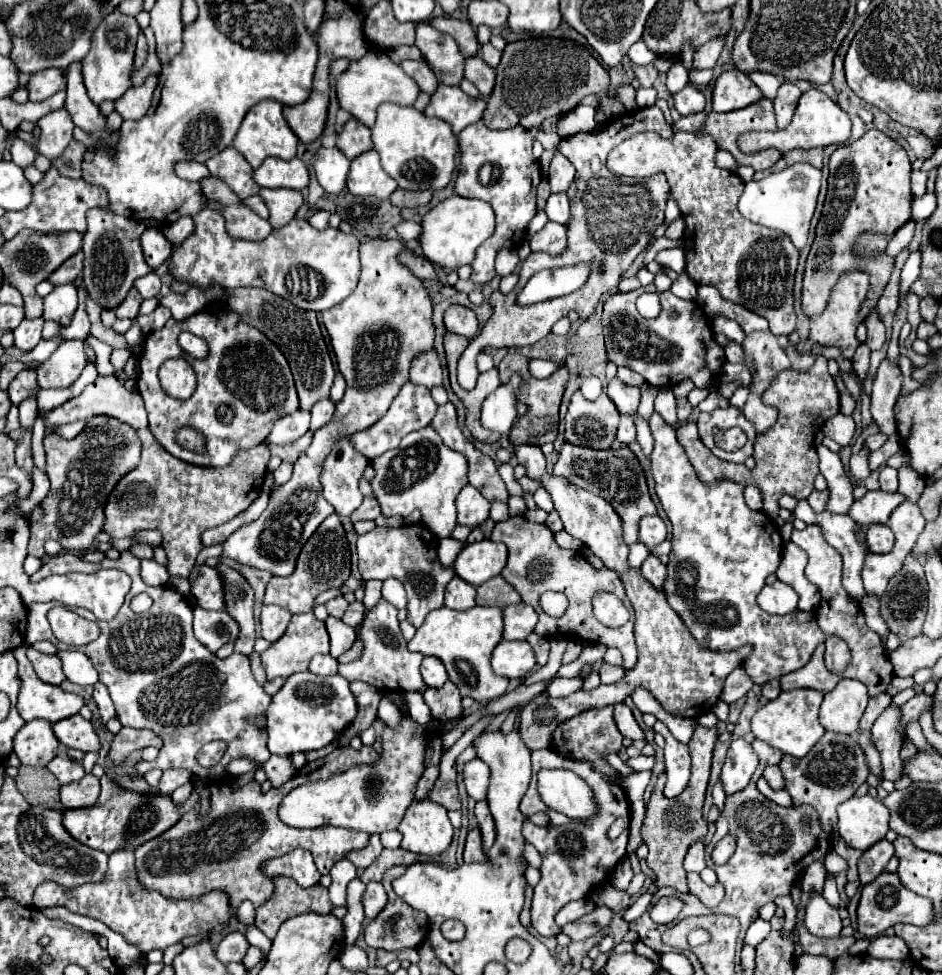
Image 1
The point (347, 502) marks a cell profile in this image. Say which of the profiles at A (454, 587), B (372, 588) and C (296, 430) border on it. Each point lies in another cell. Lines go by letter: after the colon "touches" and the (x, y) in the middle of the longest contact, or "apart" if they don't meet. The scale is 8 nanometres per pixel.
A: apart
B: apart
C: apart

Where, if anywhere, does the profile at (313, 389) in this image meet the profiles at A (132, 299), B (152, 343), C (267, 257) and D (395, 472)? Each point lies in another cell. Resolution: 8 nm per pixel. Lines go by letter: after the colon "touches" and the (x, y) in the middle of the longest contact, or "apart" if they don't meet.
A: apart
B: touches (274, 343)
C: touches (276, 295)
D: apart

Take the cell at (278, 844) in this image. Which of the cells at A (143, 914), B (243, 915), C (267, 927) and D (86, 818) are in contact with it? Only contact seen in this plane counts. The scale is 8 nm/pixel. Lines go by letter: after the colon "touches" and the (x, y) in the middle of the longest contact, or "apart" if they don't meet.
A: touches (175, 898)
B: touches (247, 900)
C: touches (269, 897)
D: touches (160, 834)

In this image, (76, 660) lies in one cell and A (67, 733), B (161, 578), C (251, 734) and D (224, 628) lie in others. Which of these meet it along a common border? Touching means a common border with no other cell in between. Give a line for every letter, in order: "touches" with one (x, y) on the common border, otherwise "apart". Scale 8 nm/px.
A: apart
B: apart
C: touches (90, 661)
D: apart

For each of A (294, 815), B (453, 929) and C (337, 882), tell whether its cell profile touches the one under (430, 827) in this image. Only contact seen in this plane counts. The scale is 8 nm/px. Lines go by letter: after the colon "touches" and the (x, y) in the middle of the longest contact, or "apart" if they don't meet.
A: touches (404, 813)
B: apart
C: apart

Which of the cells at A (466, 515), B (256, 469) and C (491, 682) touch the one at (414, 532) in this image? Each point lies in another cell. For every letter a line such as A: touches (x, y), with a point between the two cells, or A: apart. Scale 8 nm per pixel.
A: apart
B: apart
C: touches (428, 614)

